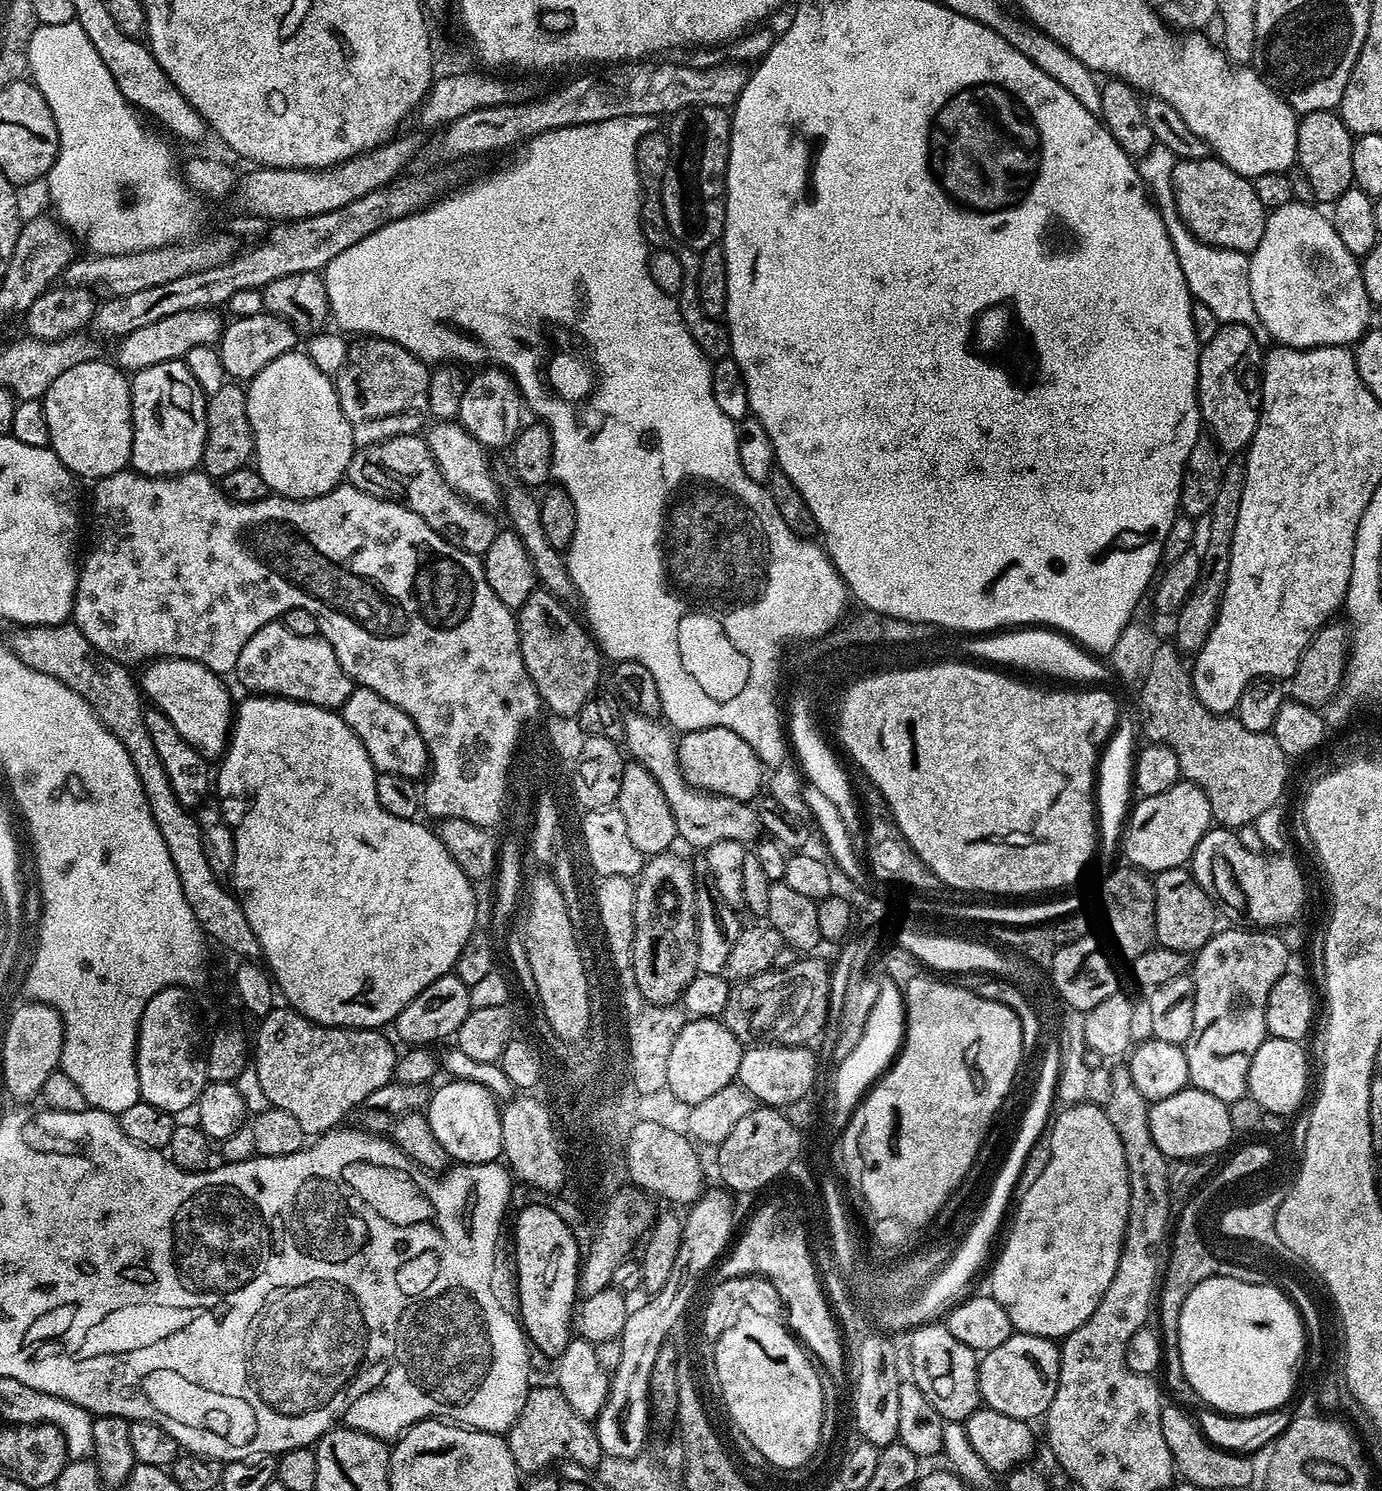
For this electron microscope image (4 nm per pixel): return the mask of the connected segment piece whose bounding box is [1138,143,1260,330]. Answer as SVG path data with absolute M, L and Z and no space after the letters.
M1155 143L1146 155L1139 157L1138 167L1144 187L1170 234L1170 242L1174 246L1174 254L1178 254L1178 266L1182 266L1182 278L1186 278L1188 292L1195 303L1208 307L1221 324L1241 324L1253 330L1259 329L1258 310L1254 310L1254 298L1250 298L1249 257L1243 252L1215 248L1202 242L1186 227L1178 214L1172 185L1177 159L1173 152L1166 150L1166 146Z

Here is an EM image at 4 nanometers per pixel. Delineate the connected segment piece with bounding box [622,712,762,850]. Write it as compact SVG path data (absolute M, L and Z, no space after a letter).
M628 712L624 717L623 747L627 755L635 763L650 770L650 774L654 774L654 782L662 786L662 794L666 794L666 802L670 802L670 810L674 814L677 837L681 841L685 840L690 847L700 850L714 846L714 842L727 840L745 846L759 841L762 836L760 815L749 801L715 796L712 792L701 792L690 787L678 762L677 737L672 735L673 729L659 719L637 712Z

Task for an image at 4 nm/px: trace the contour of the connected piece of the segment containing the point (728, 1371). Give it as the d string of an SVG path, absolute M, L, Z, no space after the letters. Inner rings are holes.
M745 1312L723 1334L715 1337L713 1356L719 1385L723 1387L723 1395L728 1397L740 1427L767 1453L773 1466L779 1470L803 1469L819 1448L826 1396L820 1385L821 1373L800 1341L777 1317Z

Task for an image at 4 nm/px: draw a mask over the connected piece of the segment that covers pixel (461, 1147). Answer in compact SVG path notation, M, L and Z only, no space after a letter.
M449 1079L439 1089L433 1091L428 1099L426 1115L434 1138L442 1142L446 1154L462 1164L491 1164L501 1159L502 1122L500 1121L501 1105L492 1092L478 1082Z

